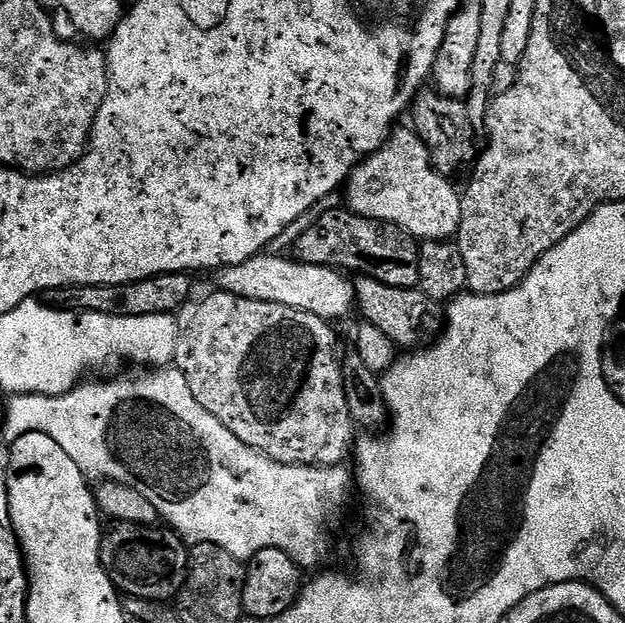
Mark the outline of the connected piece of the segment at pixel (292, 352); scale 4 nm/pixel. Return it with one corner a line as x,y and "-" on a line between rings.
215,290
214,295
207,299
195,298
185,303
176,312
176,334
174,341
174,363
178,371
184,373
184,381
188,381
188,389
192,389
192,397
200,401
216,421
220,421
244,445
248,445
253,451
260,451
269,459
275,459
278,463
298,463
302,467
337,467
347,462
352,448
356,442
356,424
350,415
348,401
344,397
344,377
342,376
342,359
340,351
338,355
338,335
333,331
331,324
325,319
316,317
307,311
292,309
288,305
276,305
272,301
256,301
248,297
236,297
227,291

